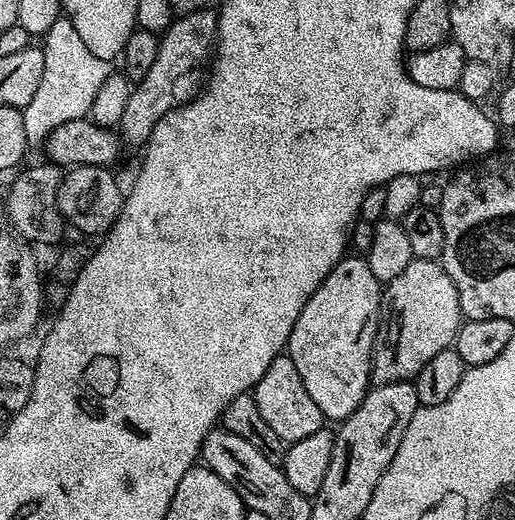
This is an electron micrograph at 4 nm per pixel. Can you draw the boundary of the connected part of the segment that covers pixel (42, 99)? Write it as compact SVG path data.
M61 17L42 36L41 46L45 57L45 69L41 73L41 85L37 85L37 93L33 93L33 101L22 108L25 117L25 137L28 144L39 145L49 132L57 129L57 125L65 125L65 121L82 119L90 112L93 97L101 89L101 85L113 73L110 62L101 57L93 57L85 41L77 37L77 29L73 29L71 20Z

